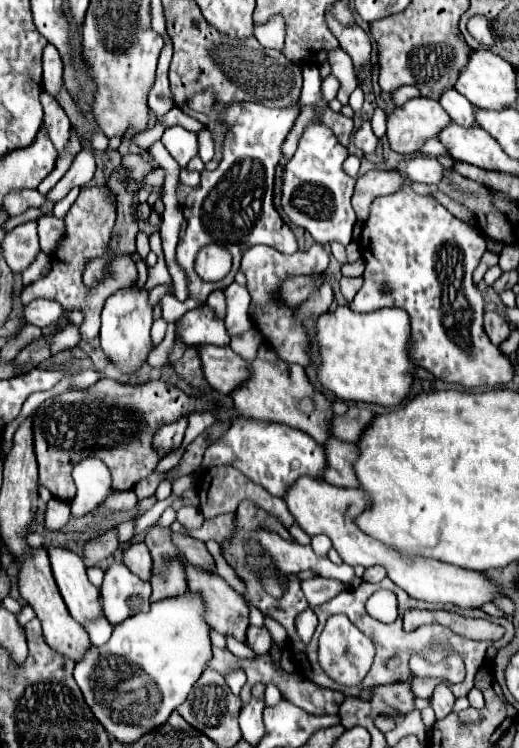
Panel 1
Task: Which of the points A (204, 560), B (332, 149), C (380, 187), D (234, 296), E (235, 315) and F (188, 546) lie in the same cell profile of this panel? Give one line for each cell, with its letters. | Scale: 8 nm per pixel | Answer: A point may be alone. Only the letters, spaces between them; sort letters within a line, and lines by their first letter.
A F
B
C
D E

